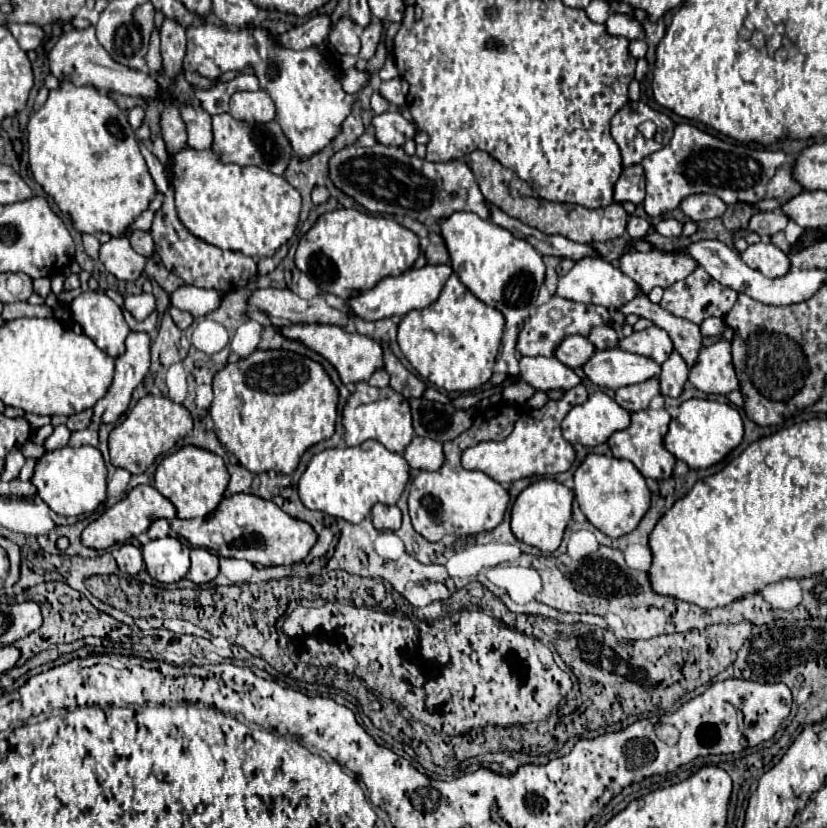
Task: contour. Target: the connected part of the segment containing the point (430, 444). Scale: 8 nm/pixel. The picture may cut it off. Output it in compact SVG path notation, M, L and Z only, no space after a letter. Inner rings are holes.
M414 437L412 443L404 451L404 459L412 469L422 471L438 471L444 463L442 443L428 437Z

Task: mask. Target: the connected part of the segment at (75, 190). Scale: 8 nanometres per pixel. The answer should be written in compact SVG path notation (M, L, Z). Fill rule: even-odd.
M62 81L60 89L50 91L44 107L38 109L28 121L28 145L34 179L54 199L58 209L70 215L74 229L80 233L108 233L112 237L128 237L130 225L142 211L148 209L156 195L156 185L148 173L140 147L136 145L134 129L130 129L128 117L108 95L102 95L90 85L76 87L68 81Z

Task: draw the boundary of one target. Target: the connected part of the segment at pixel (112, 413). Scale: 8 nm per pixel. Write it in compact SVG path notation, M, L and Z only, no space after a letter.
M130 333L126 339L126 353L116 357L114 381L108 393L94 405L92 423L116 423L128 409L132 391L144 381L150 367L150 337L146 333Z

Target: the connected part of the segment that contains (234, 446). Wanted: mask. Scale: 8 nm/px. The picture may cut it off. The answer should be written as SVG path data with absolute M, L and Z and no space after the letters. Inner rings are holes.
M256 349L252 355L220 369L214 375L212 391L214 401L210 405L210 415L214 421L214 431L220 443L234 453L238 463L252 473L292 473L308 447L334 435L338 415L338 387L332 383L324 367L310 357L286 349Z

